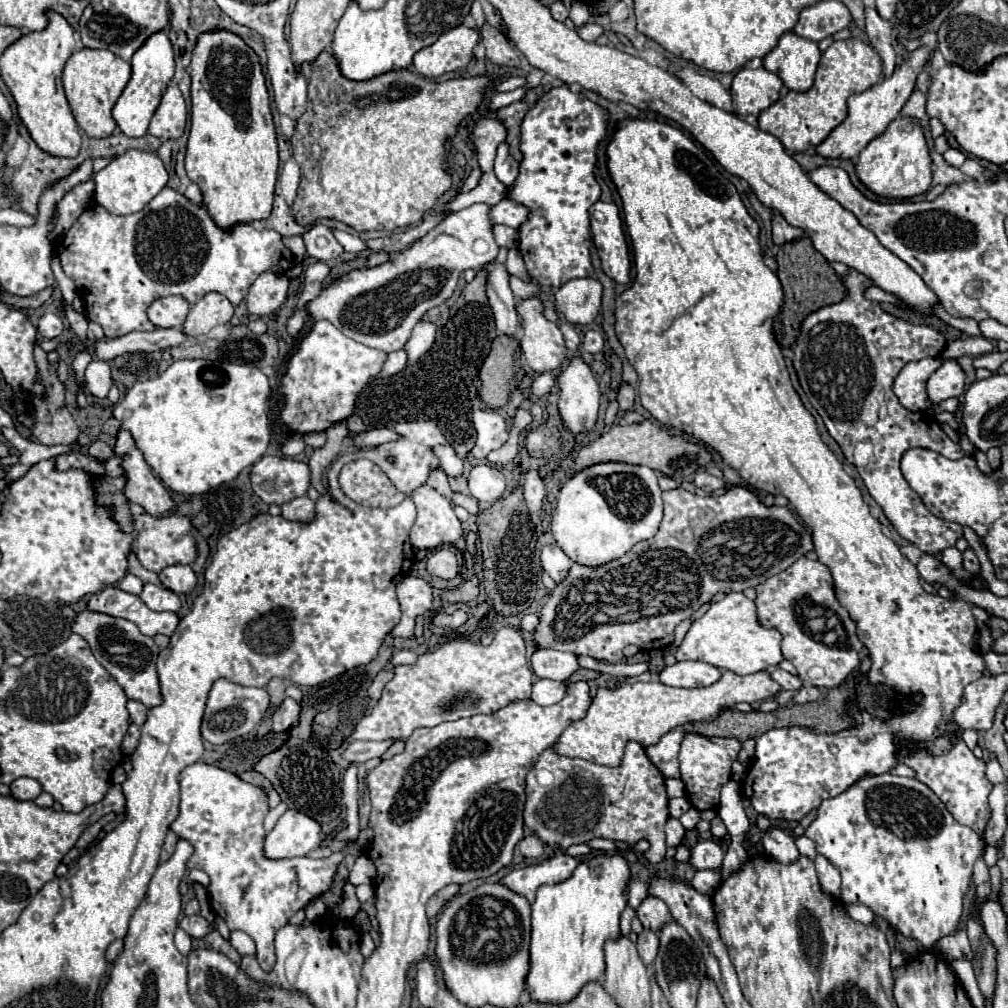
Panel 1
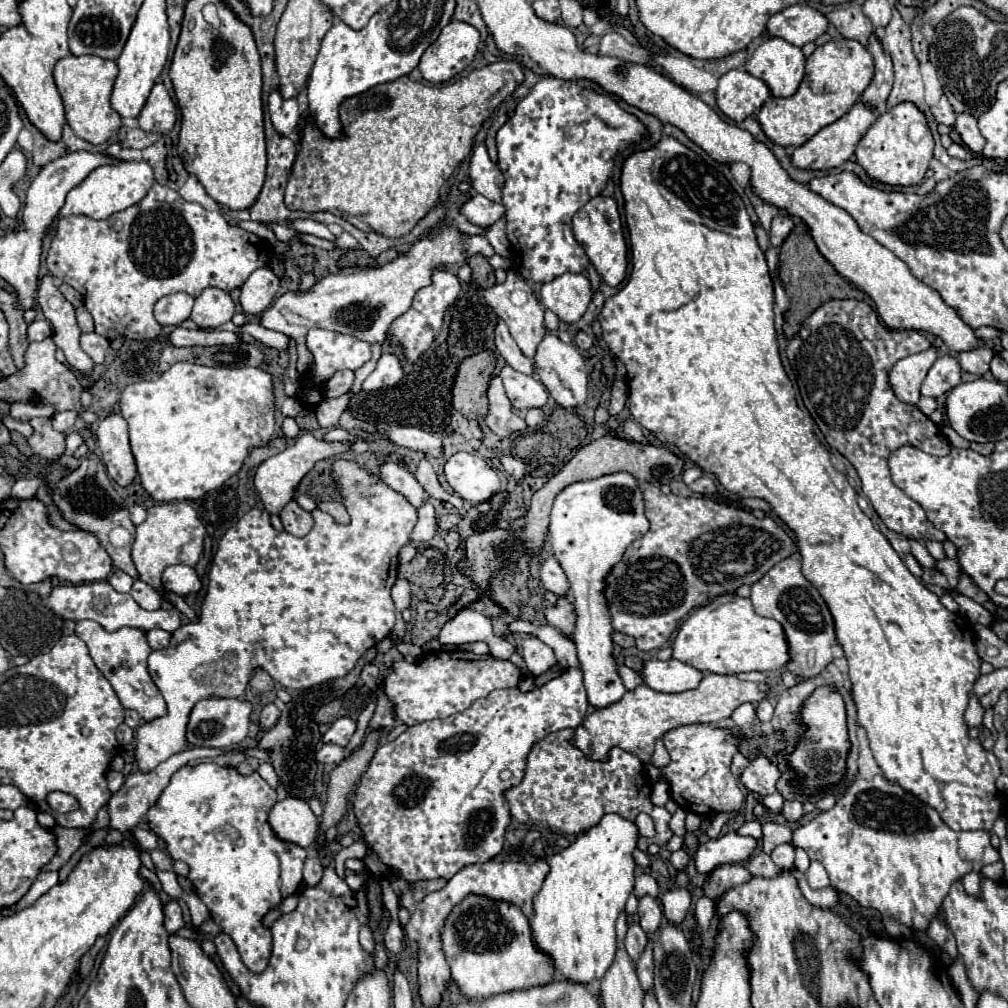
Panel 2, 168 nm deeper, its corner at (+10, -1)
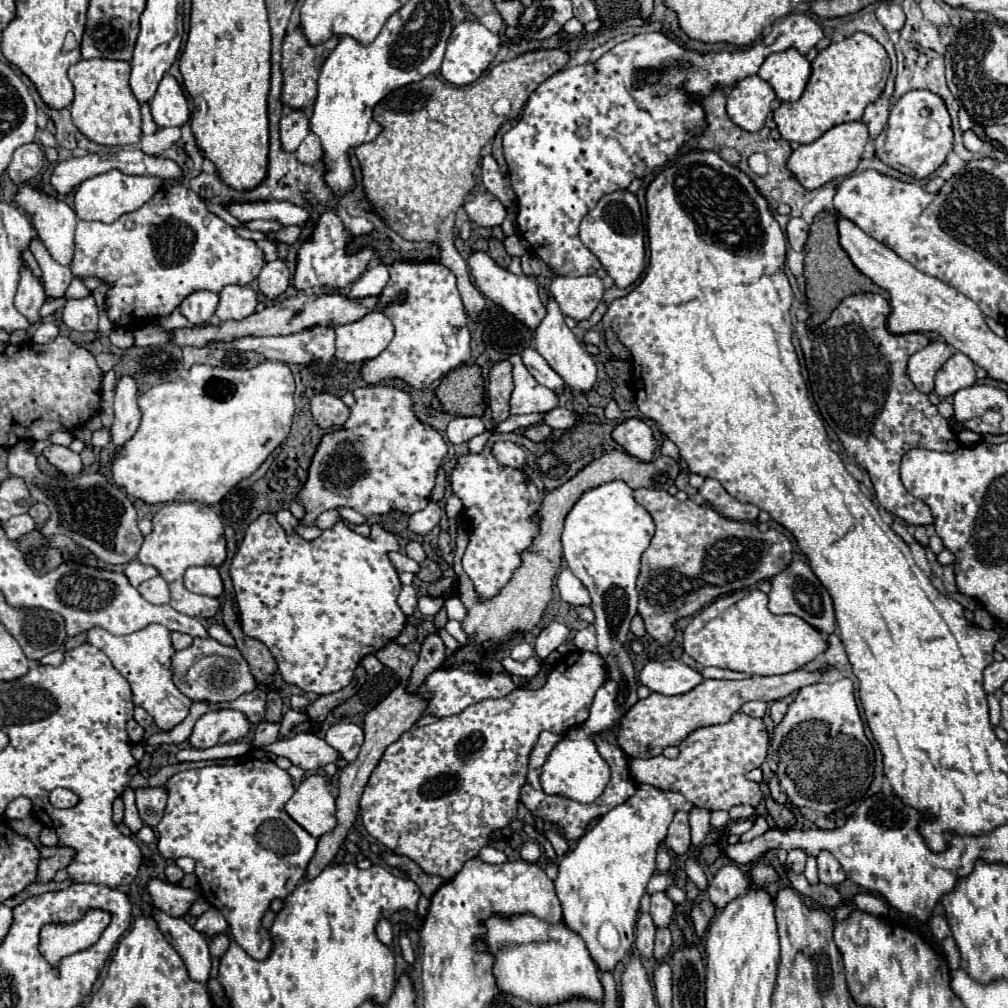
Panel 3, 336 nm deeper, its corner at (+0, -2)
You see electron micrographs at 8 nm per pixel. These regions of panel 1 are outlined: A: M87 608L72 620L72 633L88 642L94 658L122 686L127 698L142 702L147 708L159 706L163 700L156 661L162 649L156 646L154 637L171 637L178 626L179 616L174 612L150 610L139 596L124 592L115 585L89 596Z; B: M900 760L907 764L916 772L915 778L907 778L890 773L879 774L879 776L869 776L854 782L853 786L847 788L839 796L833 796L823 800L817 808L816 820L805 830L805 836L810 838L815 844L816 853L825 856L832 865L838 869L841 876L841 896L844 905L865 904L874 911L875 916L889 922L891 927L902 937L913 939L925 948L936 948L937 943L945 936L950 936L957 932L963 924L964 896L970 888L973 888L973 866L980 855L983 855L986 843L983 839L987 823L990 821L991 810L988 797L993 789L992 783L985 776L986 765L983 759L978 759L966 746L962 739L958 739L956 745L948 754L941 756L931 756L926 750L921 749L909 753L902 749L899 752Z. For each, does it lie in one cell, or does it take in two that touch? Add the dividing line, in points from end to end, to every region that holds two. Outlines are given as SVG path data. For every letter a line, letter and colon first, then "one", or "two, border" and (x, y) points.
A: two, border (88, 609), (129, 619), (145, 635), (153, 637)
B: two, border (915, 778), (919, 779), (943, 803), (953, 817), (982, 835)

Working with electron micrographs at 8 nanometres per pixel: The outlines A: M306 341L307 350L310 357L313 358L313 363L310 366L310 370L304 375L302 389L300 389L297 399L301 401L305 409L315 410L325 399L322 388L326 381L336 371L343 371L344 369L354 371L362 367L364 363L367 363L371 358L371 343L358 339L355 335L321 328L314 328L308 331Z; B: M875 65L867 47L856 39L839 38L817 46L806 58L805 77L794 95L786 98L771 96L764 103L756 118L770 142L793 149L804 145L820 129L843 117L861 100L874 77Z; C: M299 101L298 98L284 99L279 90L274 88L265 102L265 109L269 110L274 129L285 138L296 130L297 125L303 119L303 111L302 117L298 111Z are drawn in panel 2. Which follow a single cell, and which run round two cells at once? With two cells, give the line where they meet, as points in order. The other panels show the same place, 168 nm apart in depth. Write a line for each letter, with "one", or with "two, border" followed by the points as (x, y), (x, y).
A: one
B: one
C: one

